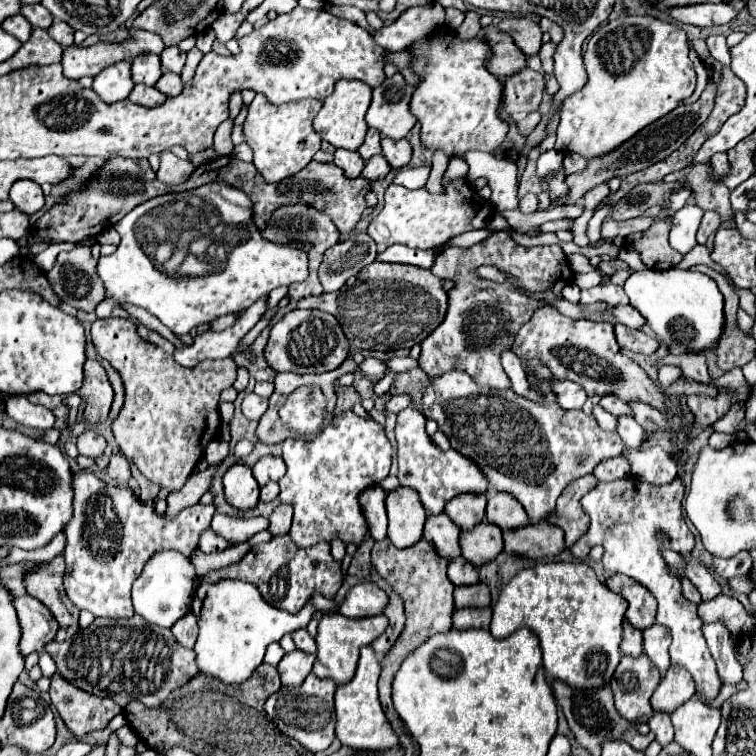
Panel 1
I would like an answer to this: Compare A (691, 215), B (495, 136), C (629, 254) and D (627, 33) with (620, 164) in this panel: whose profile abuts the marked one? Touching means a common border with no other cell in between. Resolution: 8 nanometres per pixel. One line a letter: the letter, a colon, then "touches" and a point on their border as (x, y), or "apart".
A: apart
B: apart
C: apart
D: touches (636, 132)

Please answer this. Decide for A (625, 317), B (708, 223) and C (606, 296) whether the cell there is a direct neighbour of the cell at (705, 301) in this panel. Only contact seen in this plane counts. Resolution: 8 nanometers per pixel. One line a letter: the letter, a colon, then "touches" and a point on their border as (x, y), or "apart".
A: touches (638, 311)
B: apart
C: touches (625, 294)

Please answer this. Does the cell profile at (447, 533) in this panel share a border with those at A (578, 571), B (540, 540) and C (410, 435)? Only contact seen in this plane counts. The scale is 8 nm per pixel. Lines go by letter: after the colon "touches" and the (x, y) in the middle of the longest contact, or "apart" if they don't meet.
A: apart
B: apart
C: touches (435, 514)

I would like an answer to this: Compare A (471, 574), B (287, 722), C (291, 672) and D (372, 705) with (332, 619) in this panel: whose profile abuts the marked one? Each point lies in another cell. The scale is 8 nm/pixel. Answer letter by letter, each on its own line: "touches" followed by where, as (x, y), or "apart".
A: apart
B: touches (324, 677)
C: touches (313, 662)
D: touches (356, 665)

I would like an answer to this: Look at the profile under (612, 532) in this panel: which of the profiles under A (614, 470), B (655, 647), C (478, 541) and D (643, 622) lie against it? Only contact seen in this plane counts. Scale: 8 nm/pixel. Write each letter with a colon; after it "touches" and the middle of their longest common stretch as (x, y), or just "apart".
A: touches (615, 480)
B: touches (671, 639)
C: apart
D: touches (649, 592)

